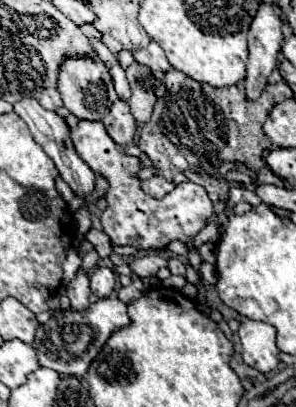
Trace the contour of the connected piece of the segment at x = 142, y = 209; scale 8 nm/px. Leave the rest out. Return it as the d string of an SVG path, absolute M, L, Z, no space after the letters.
M79 121L77 129L69 131L77 155L99 175L103 175L109 181L109 191L105 195L107 209L101 215L103 231L111 237L115 245L131 245L137 249L163 249L169 241L177 239L187 243L191 235L199 233L211 213L213 205L203 187L197 183L181 183L175 191L165 195L163 199L153 199L151 195L143 193L141 183L137 179L137 171L141 169L141 163L137 157L127 157L119 145L113 143L113 139L107 135L105 125L101 121Z

